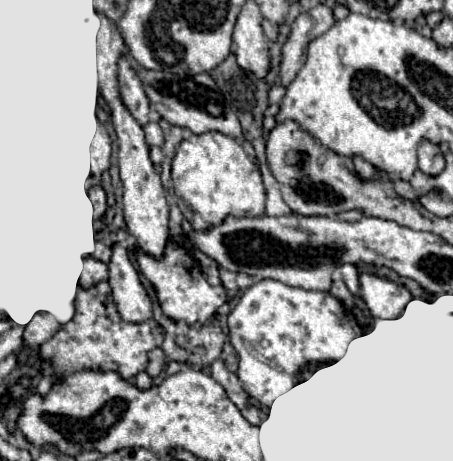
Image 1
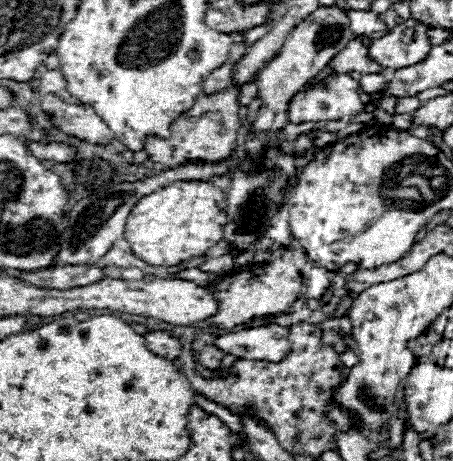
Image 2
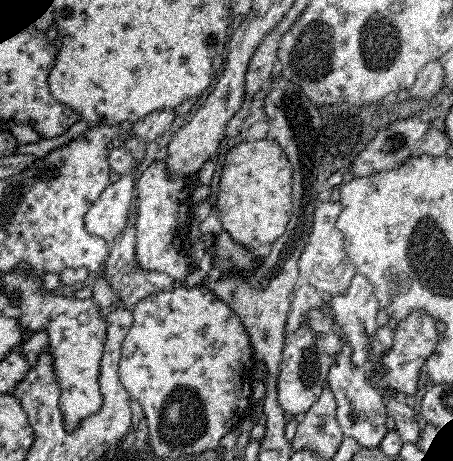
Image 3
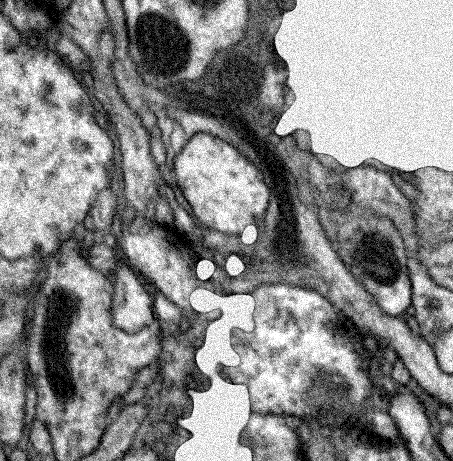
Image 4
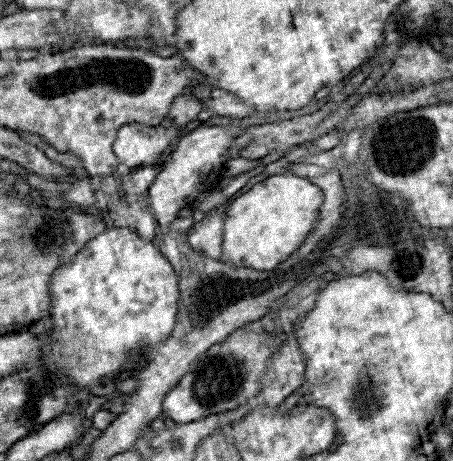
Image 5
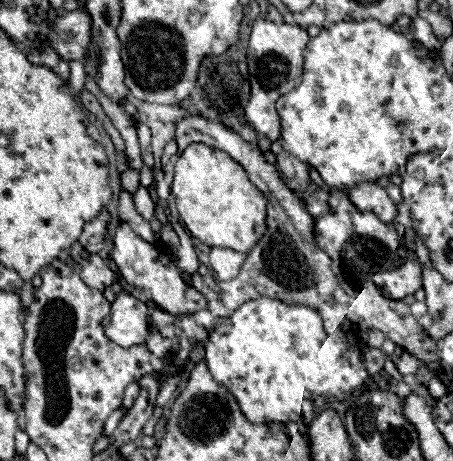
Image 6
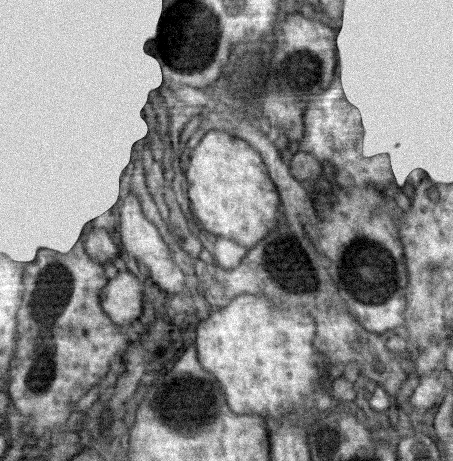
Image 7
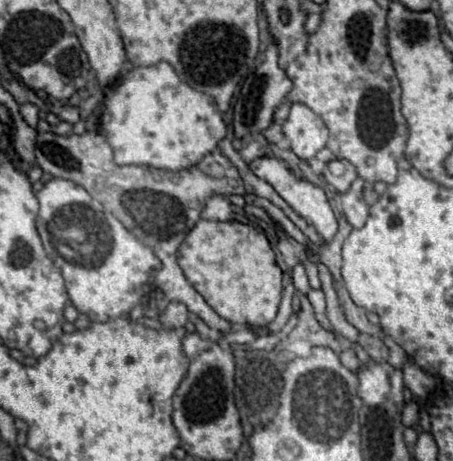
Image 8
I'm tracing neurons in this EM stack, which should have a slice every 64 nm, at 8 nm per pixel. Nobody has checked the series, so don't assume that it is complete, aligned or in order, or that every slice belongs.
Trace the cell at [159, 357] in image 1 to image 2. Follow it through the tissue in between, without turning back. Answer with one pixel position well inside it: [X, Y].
[335, 338]

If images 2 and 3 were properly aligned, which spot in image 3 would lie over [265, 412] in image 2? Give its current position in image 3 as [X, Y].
[48, 180]

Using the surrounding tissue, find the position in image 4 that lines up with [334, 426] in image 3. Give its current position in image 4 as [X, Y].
[441, 293]

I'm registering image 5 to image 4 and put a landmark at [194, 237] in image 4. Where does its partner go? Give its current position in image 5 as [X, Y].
[216, 199]

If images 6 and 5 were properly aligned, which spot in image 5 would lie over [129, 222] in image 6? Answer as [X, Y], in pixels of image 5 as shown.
[236, 137]

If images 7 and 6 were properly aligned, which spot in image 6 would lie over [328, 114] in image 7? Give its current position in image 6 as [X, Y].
[305, 112]

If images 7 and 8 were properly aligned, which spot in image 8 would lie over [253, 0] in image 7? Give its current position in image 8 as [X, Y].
[271, 458]

